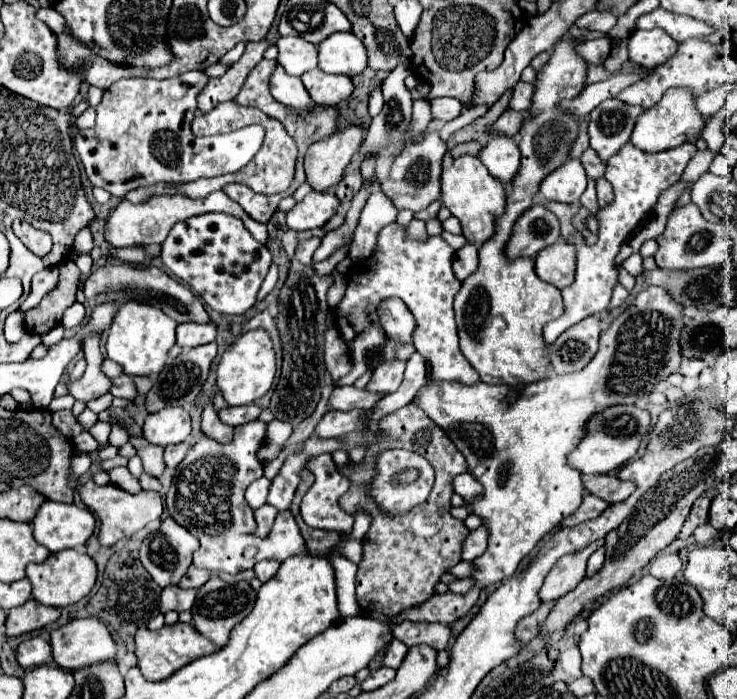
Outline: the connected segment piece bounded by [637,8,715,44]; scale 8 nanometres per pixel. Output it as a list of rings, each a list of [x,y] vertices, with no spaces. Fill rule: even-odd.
[[[665,8],[653,10],[653,14],[645,14],[637,20],[637,28],[641,30],[651,30],[651,28],[663,28],[675,42],[685,42],[689,38],[705,38],[715,32],[715,28],[707,22],[673,14]]]

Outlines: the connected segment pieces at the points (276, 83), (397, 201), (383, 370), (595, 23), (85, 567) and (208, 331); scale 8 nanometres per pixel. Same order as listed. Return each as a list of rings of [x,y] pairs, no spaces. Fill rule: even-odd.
[[[281,64],[275,66],[271,78],[269,78],[269,90],[275,100],[287,104],[287,106],[311,106],[313,100],[309,98],[303,82],[299,76],[289,76]]]
[[[425,130],[421,140],[405,146],[405,150],[395,158],[389,178],[381,182],[381,192],[395,204],[397,210],[407,208],[411,212],[419,212],[427,208],[441,196],[441,170],[443,170],[441,162],[445,152],[447,152],[445,140],[441,140],[437,132]]]
[[[385,360],[379,362],[373,370],[373,376],[367,384],[367,390],[371,392],[395,392],[403,380],[403,370],[405,370],[405,362],[403,360]]]
[[[593,10],[577,19],[575,25],[580,29],[608,33],[616,22],[617,18],[610,12]]]
[[[63,550],[51,554],[41,564],[27,566],[27,578],[33,584],[33,598],[45,606],[65,608],[87,596],[97,582],[97,566],[83,550]]]
[[[185,322],[177,324],[177,344],[179,346],[201,346],[213,342],[217,336],[217,326],[215,322],[199,324],[199,322]]]

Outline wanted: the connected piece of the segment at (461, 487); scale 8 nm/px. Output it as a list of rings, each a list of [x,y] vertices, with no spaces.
[[[469,472],[459,474],[453,480],[453,486],[455,486],[455,492],[459,496],[463,496],[465,502],[469,502],[469,498],[473,498],[473,494],[481,494],[481,486],[477,486],[477,480]]]

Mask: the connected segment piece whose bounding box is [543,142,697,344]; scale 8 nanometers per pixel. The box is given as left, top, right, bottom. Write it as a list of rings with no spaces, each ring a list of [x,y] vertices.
[[[629,142],[627,146],[623,146],[615,154],[615,158],[611,158],[607,162],[605,178],[611,182],[615,198],[611,204],[601,208],[597,214],[599,240],[593,246],[581,246],[577,250],[575,282],[569,288],[561,290],[563,300],[565,300],[565,314],[561,318],[549,322],[543,330],[547,344],[553,344],[559,334],[563,334],[567,328],[577,324],[585,316],[599,314],[599,312],[607,310],[613,286],[617,284],[617,268],[613,266],[613,262],[615,262],[615,256],[617,256],[621,244],[629,238],[631,230],[639,228],[645,214],[649,214],[653,210],[659,194],[663,190],[667,190],[669,186],[673,186],[675,182],[679,182],[687,162],[693,158],[695,152],[697,152],[695,144],[681,144],[673,150],[665,150],[665,152],[657,152],[657,154],[645,154]]]

